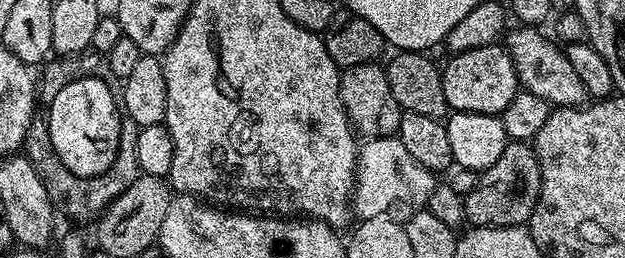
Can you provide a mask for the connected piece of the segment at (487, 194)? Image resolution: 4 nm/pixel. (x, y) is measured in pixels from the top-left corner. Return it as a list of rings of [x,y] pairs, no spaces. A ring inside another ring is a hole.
[[[524,141],[509,142],[494,165],[480,172],[478,185],[464,196],[464,218],[472,227],[523,227],[536,211],[542,189],[542,169],[535,146]]]

